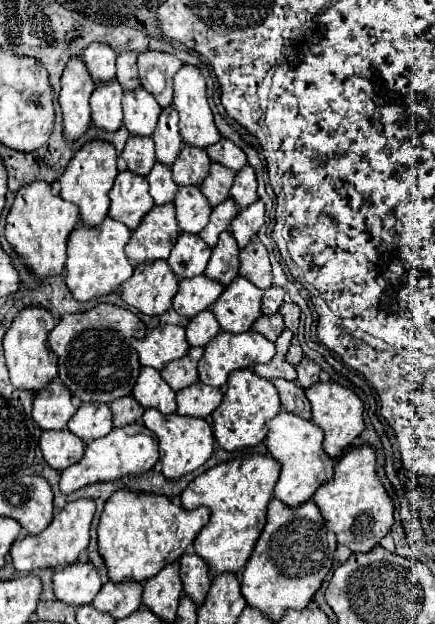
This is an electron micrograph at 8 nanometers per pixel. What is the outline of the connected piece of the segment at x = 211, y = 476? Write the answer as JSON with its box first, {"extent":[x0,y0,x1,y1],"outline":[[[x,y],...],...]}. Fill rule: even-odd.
{"extent":[181,454,279,574],"outline":[[[245,454],[229,462],[221,462],[201,476],[197,476],[181,494],[183,508],[209,506],[211,520],[201,528],[199,536],[193,542],[195,554],[199,554],[211,574],[219,572],[243,572],[255,542],[265,526],[267,504],[273,498],[273,488],[279,478],[279,462],[271,460],[265,454]]]}

